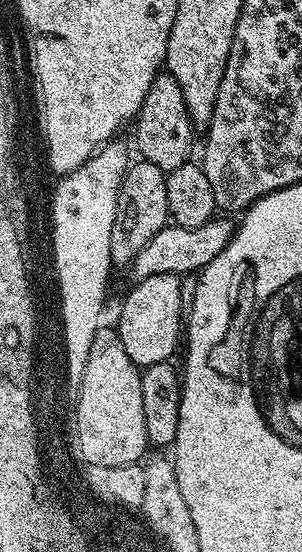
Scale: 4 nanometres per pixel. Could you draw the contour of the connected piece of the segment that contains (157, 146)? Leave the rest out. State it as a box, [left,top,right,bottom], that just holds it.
[134,71,194,174]

